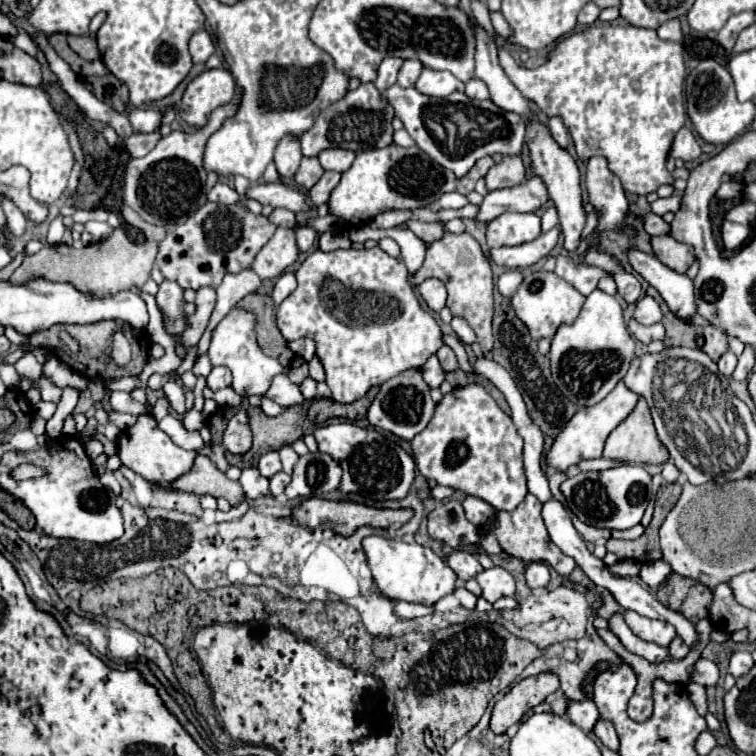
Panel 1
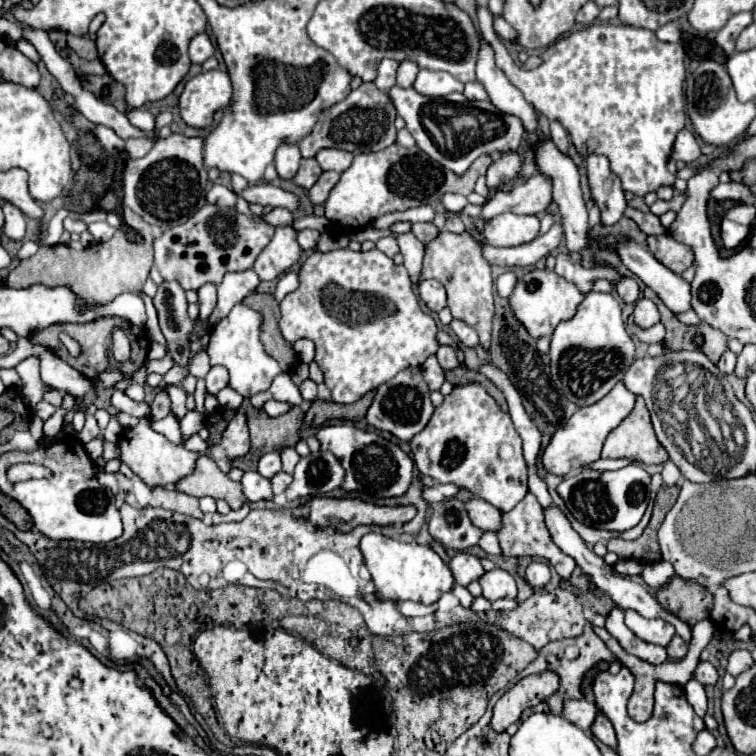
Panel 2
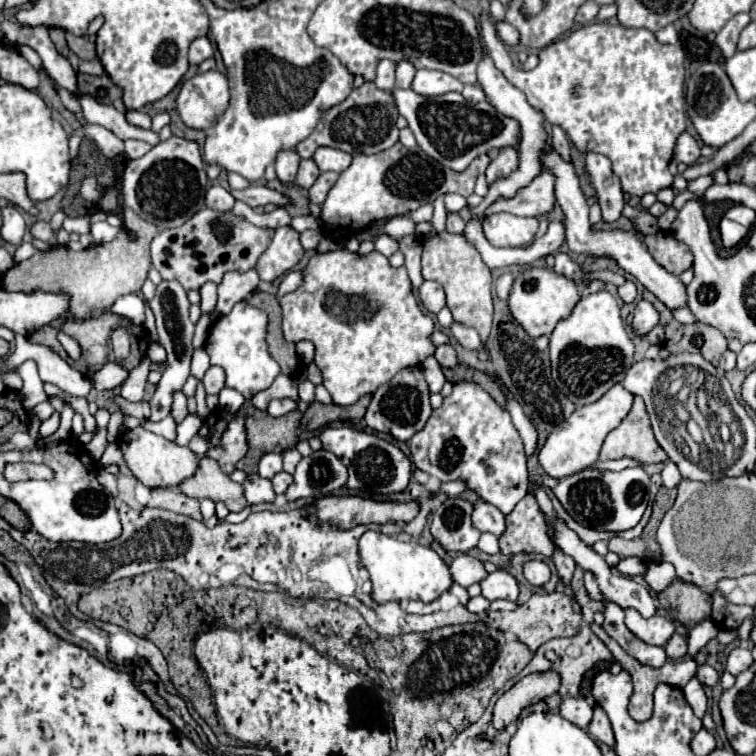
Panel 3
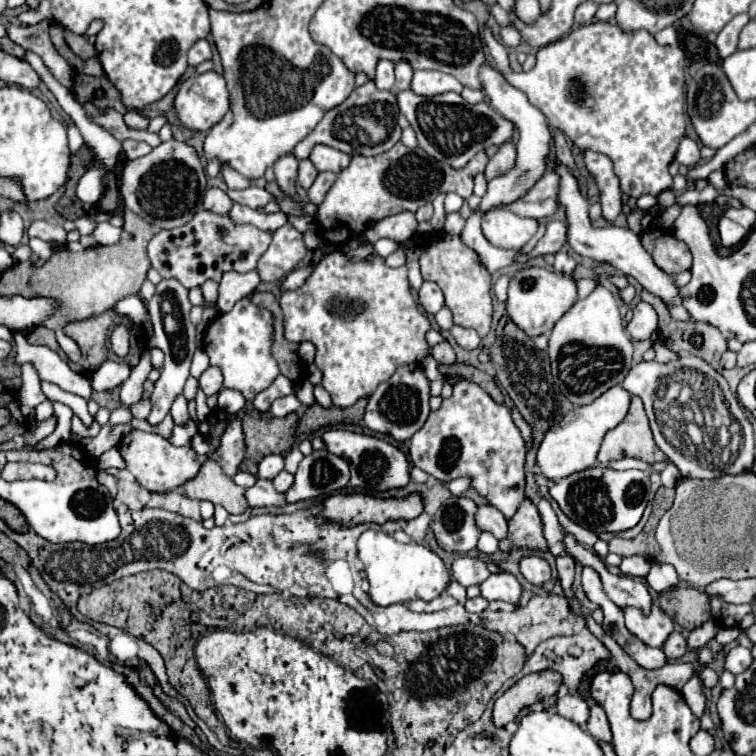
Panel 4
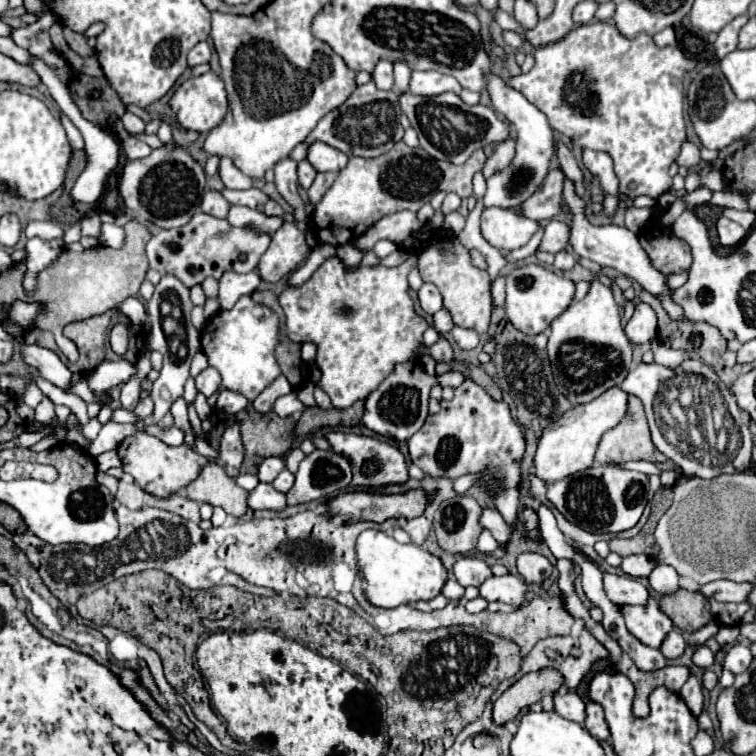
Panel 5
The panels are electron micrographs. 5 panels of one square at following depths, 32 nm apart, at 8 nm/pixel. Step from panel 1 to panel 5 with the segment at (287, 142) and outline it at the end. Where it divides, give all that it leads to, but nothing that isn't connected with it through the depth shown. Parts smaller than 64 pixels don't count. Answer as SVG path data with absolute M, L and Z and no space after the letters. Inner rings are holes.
M290 156L284 158L284 160L280 160L280 162L274 166L276 188L278 188L278 192L288 200L288 204L294 206L294 216L296 216L296 220L306 220L304 202L300 200L300 194L298 194L296 166L298 166L298 162L292 160Z

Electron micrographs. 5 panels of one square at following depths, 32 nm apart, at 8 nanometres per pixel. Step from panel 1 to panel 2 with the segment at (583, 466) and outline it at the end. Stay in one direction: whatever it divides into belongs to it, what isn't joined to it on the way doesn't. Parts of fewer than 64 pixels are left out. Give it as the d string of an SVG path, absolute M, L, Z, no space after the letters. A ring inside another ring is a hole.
M600 458L600 460L592 462L590 468L604 472L604 470L618 470L618 468L624 468L626 464L630 464L630 462L628 462L628 460L604 460L604 458Z

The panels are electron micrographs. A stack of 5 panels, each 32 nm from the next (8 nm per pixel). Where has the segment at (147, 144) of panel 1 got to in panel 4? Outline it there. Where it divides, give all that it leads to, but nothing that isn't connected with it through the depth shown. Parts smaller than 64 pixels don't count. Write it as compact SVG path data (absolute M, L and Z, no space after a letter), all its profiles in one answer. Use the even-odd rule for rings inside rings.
M124 140L124 152L130 160L136 160L140 156L146 156L152 148L146 142L136 142L136 140Z

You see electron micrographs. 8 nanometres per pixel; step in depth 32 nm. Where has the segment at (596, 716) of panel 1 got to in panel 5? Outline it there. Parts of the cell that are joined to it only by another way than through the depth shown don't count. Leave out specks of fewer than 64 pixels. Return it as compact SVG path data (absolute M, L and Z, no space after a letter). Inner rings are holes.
M566 692L566 694L554 694L554 710L572 722L578 722L584 726L584 708L586 704L576 692Z

